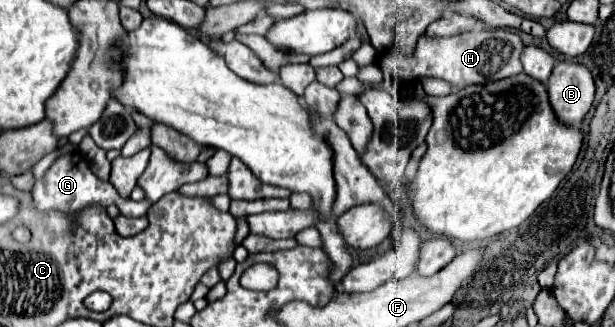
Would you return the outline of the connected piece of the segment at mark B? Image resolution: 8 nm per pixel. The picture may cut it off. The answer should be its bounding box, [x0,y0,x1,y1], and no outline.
[546,64,594,126]

